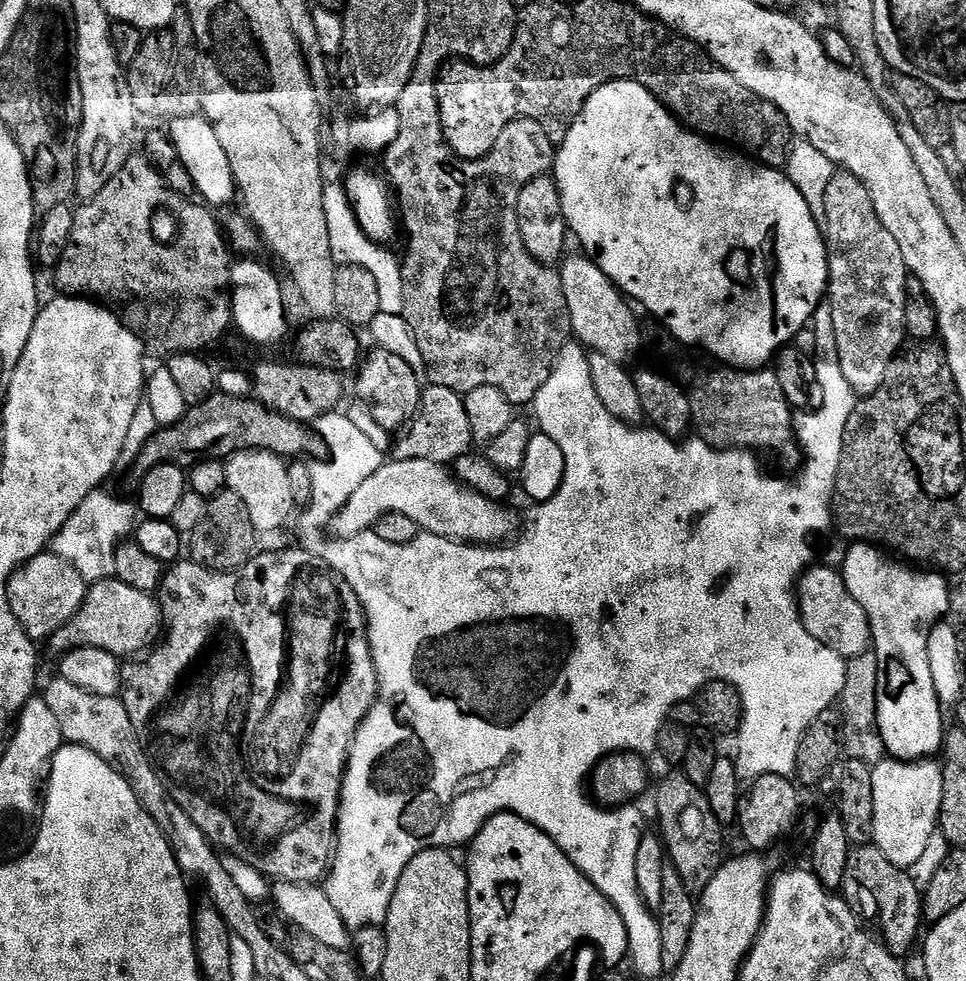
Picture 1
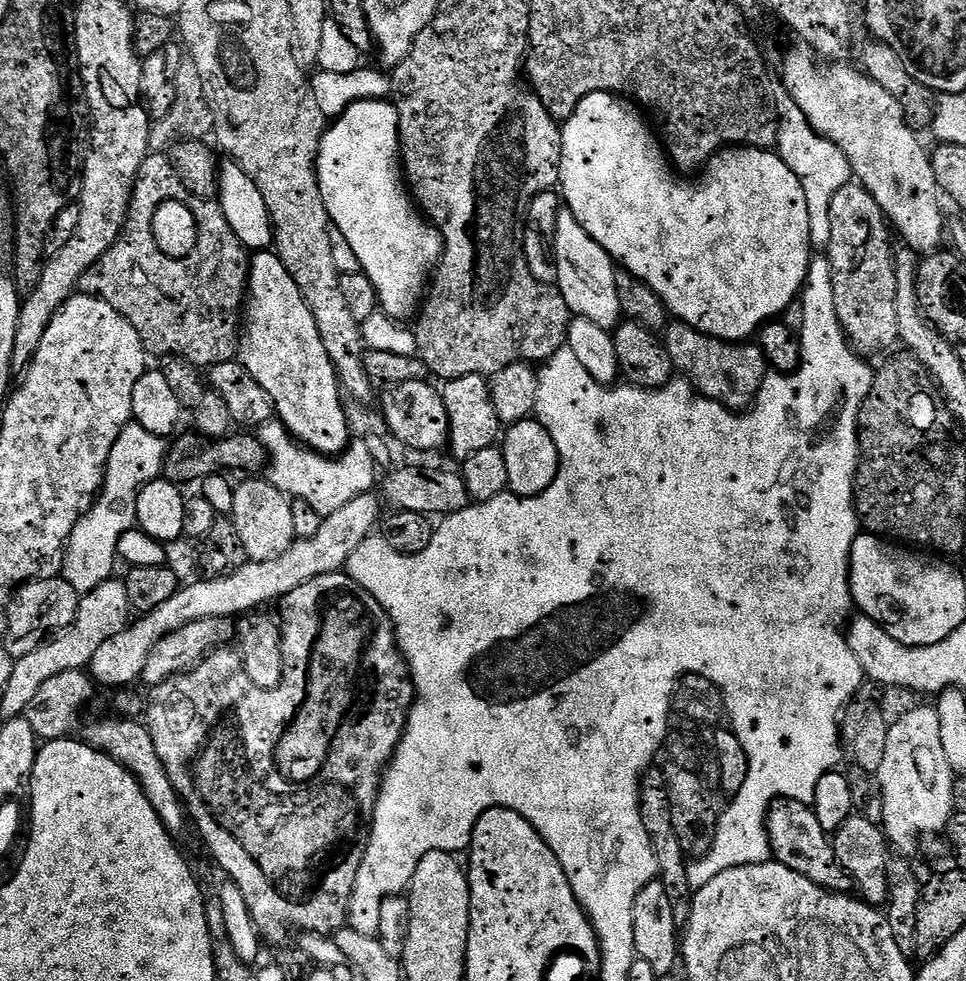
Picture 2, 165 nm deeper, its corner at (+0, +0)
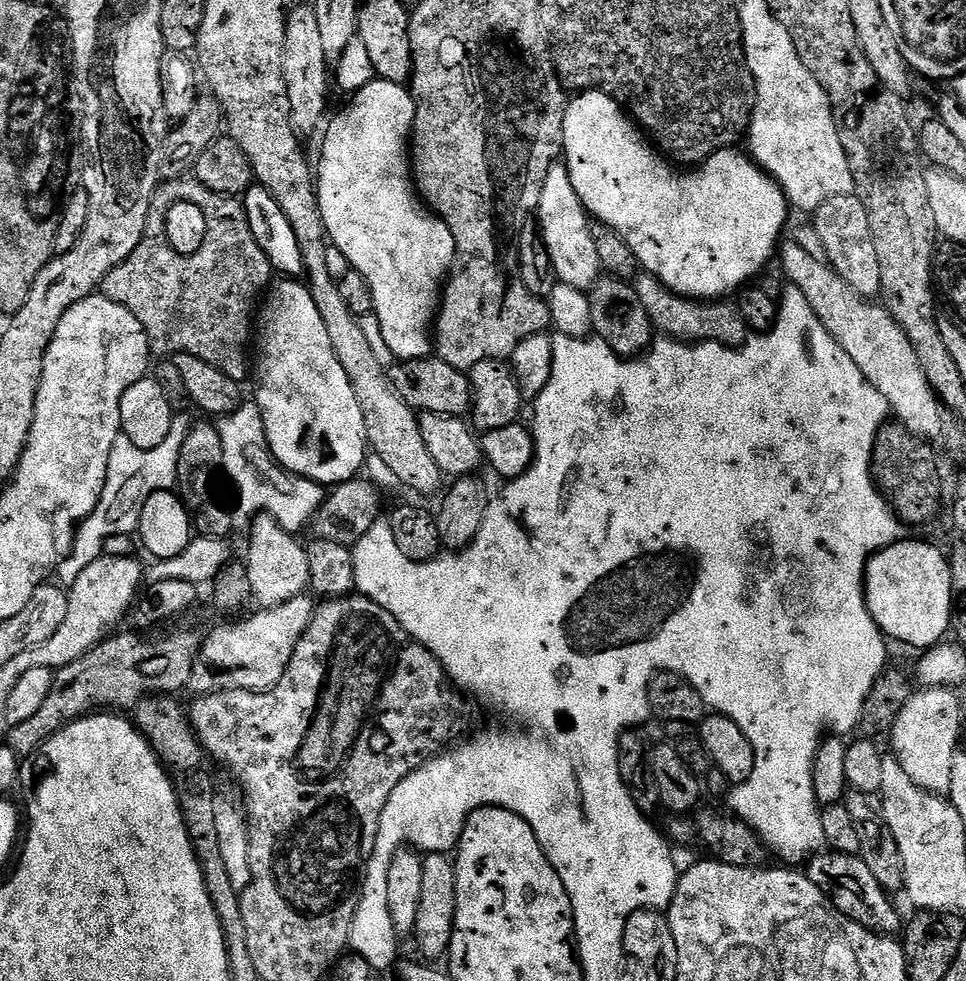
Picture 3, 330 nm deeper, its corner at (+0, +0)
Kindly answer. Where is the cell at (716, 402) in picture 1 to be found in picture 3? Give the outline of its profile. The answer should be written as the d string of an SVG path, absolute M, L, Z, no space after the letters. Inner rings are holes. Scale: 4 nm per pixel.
M647 274L637 275L634 287L638 298L642 298L646 314L652 319L653 329L665 337L680 341L681 344L739 346L750 335L746 318L742 318L739 303L690 300L686 296L674 294L661 280Z

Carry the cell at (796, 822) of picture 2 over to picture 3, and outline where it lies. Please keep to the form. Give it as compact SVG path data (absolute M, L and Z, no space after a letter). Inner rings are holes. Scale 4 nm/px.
M825 850L816 853L807 861L806 874L822 894L826 894L828 902L835 906L846 918L858 922L871 932L877 932L880 936L895 937L901 931L902 919L896 909L895 899L890 898L882 885L874 879L874 873L862 862L859 854L851 852L834 852Z

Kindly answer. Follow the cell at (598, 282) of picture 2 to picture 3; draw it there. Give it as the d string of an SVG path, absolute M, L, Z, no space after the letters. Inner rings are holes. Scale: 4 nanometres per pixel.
M558 162L550 166L550 174L546 174L546 186L542 186L538 215L538 228L544 234L544 245L550 254L552 271L555 272L557 281L566 286L591 289L600 279L602 269L594 238L590 234L590 217L578 194L574 194L574 182L570 182L567 164Z

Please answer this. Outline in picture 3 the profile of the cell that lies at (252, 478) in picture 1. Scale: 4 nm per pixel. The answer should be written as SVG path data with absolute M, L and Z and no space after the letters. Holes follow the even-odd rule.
M260 514L255 517L256 521L252 524L252 537L248 540L248 560L246 559L246 567L248 569L248 577L250 578L250 586L252 587L251 599L257 600L261 609L277 608L286 602L290 602L290 598L301 595L309 587L310 566L307 565L307 550L303 543L296 541L297 537L293 533L287 532L285 528L276 521L275 515Z

